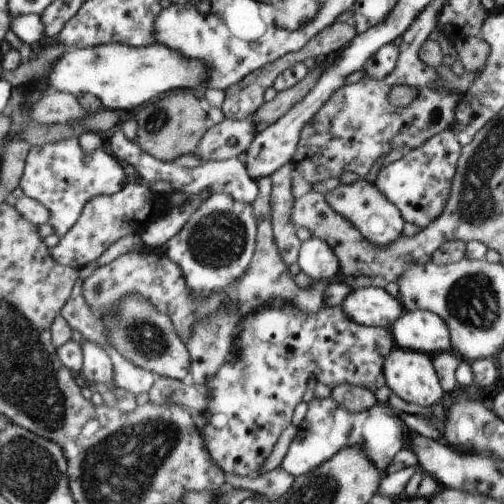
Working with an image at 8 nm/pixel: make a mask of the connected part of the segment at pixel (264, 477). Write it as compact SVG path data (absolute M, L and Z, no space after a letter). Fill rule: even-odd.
M281 468L250 477L224 472L224 480L231 487L264 495L269 501L276 500L292 486L294 478Z

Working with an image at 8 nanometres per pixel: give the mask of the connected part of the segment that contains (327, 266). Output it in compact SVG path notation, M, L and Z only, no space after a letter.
M316 237L300 242L296 262L299 271L311 281L329 281L339 272L339 264L331 248Z

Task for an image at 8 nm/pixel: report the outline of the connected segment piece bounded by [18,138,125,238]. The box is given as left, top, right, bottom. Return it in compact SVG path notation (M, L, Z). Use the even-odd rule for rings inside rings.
M67 138L53 144L28 149L18 188L25 197L39 202L48 209L47 223L53 228L54 234L61 238L76 225L90 200L94 197L116 194L123 189L123 186L125 186L125 174L121 166L115 162L115 158L103 152L103 147L88 152L80 147L78 139Z

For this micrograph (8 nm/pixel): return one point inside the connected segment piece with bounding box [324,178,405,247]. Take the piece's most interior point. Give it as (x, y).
(378, 221)

